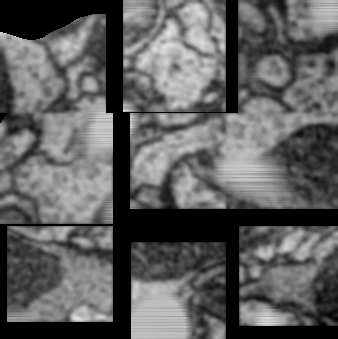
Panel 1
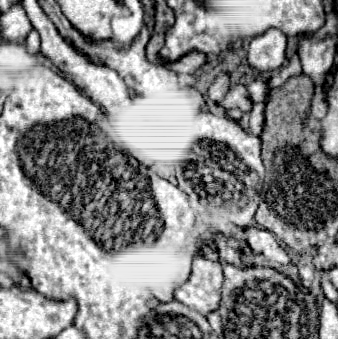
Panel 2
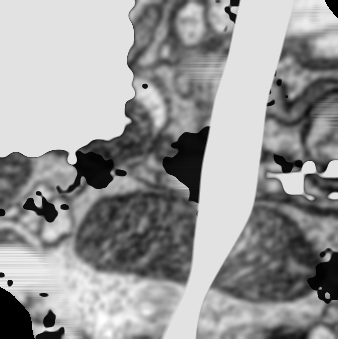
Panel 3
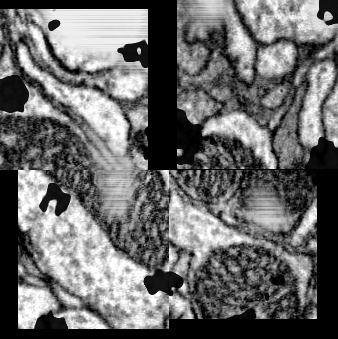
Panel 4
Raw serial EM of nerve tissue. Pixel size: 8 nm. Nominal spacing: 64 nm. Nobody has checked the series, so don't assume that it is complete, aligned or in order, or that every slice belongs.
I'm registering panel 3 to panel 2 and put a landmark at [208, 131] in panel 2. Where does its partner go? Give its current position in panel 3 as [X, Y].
[152, 113]

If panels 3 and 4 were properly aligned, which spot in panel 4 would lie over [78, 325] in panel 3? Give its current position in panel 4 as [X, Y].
[90, 303]

